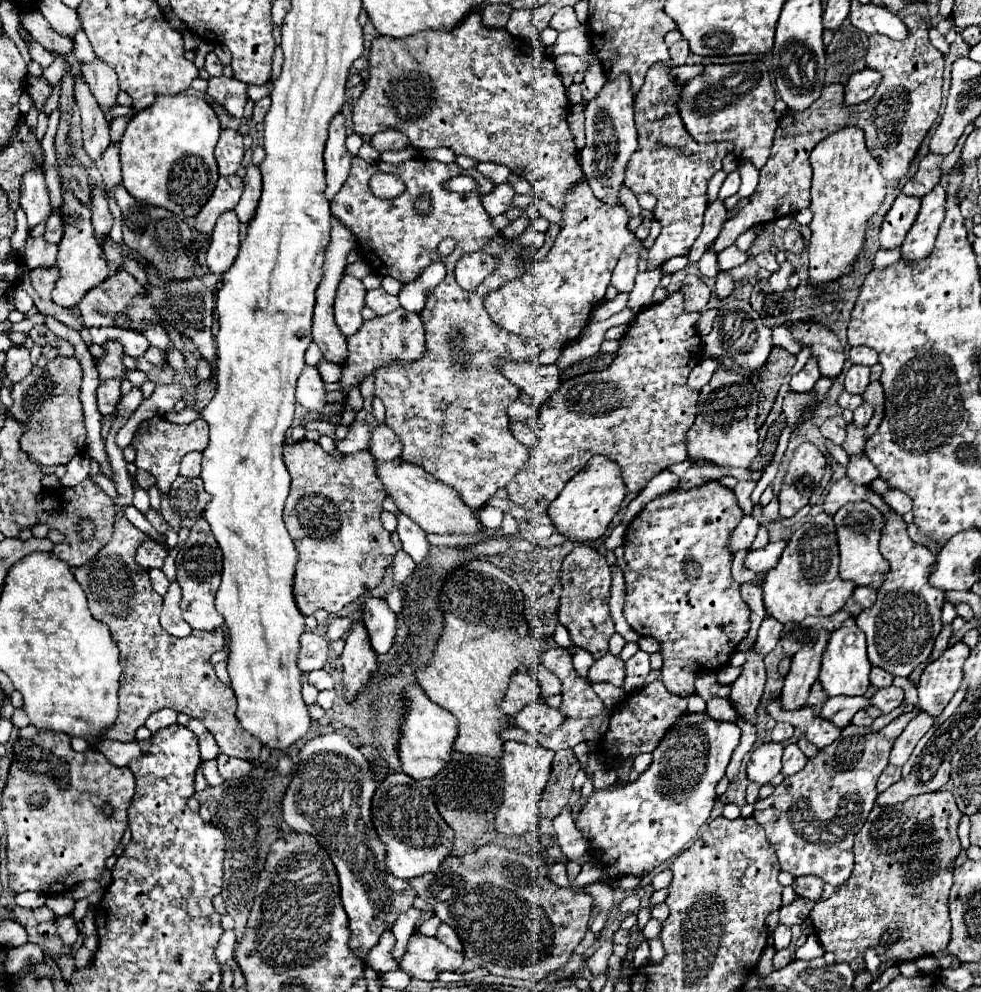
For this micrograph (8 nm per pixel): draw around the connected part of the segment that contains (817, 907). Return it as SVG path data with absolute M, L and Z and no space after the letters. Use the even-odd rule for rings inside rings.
M932 792L932 794L914 796L906 802L900 802L898 806L874 806L874 810L868 816L868 822L862 826L862 830L854 838L854 870L852 870L852 876L842 886L838 886L838 892L834 892L830 898L818 900L812 908L812 912L810 912L810 920L814 924L814 932L818 936L818 942L822 944L822 948L826 952L834 952L836 962L848 962L854 968L854 972L858 972L860 966L864 964L866 948L874 948L882 962L894 960L898 956L902 956L906 960L914 960L914 958L936 954L936 952L948 948L948 944L950 944L950 926L952 926L950 916L948 916L948 894L950 894L950 888L954 884L954 880L952 880L954 860L958 858L958 854L962 850L960 840L958 840L958 832L956 832L958 824L960 824L960 818L962 818L962 812L958 810L958 806L954 802L952 792Z

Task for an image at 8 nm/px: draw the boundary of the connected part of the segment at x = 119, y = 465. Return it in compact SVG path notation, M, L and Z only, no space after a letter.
M134 386L126 394L117 408L116 420L106 438L106 454L112 468L112 482L116 486L118 498L114 502L116 520L114 520L114 534L110 542L84 566L74 570L76 582L82 586L90 612L96 620L102 620L112 640L118 644L120 650L120 690L118 690L118 718L114 726L102 732L102 738L118 740L118 742L132 742L134 734L140 726L144 726L146 718L162 708L172 708L190 718L202 720L202 724L214 734L220 752L234 756L234 758L258 758L262 744L250 732L242 730L236 720L236 698L234 690L218 680L214 674L214 666L210 664L210 656L226 646L224 630L192 630L186 638L170 636L158 622L162 598L150 586L148 572L142 570L134 562L134 554L138 542L142 538L148 540L134 524L124 516L124 508L132 504L132 480L126 470L126 462L122 450L116 446L117 431L127 422L131 414L143 401L141 389Z

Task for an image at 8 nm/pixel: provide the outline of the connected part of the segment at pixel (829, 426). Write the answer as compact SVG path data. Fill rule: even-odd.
M832 416L820 426L820 430L822 430L824 438L832 440L834 444L842 444L844 436L846 436L846 422L842 416Z

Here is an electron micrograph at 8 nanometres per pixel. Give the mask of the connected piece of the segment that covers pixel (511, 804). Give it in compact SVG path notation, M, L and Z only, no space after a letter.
M504 742L504 756L500 758L500 766L504 772L504 804L494 820L496 832L510 836L526 836L538 830L538 802L550 780L552 758L554 752L540 744Z

